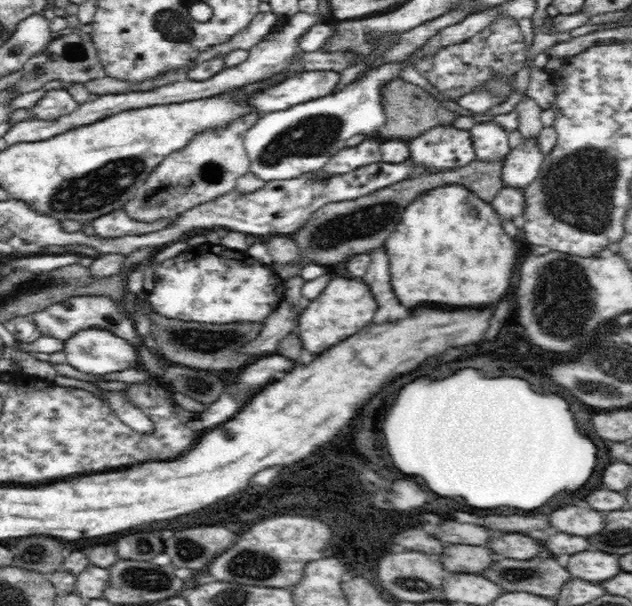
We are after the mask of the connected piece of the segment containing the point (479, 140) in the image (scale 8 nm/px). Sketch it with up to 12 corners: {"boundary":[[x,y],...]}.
{"boundary":[[494,123],[469,130],[478,162],[503,163],[508,132]]}

